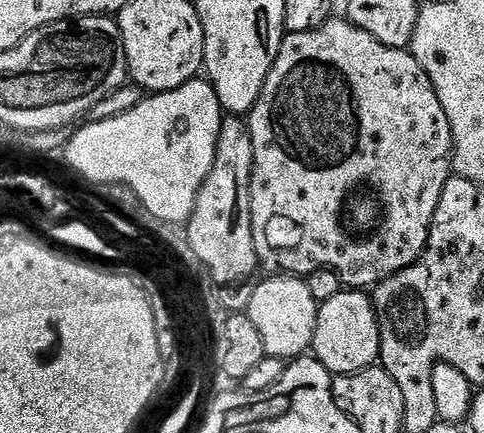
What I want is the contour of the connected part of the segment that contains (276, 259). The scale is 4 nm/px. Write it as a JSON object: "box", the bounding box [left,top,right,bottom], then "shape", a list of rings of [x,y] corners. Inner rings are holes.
{"box":[247,17,453,289],"shape":[[[331,17],[314,31],[294,31],[286,34],[281,40],[275,65],[271,65],[271,73],[267,73],[263,93],[259,93],[259,101],[255,101],[247,116],[247,122],[253,146],[253,172],[249,186],[251,229],[257,262],[262,268],[270,267],[270,272],[273,273],[288,272],[289,262],[297,251],[298,257],[305,259],[301,263],[302,276],[309,276],[320,267],[329,267],[336,271],[346,288],[372,289],[387,277],[410,267],[424,253],[431,221],[435,217],[435,205],[439,205],[439,193],[443,193],[443,185],[447,185],[453,171],[453,134],[447,121],[447,113],[443,113],[443,105],[439,105],[439,97],[431,85],[431,77],[423,73],[423,65],[415,61],[412,51],[385,47],[375,41],[371,33],[359,29],[345,17]]]}

